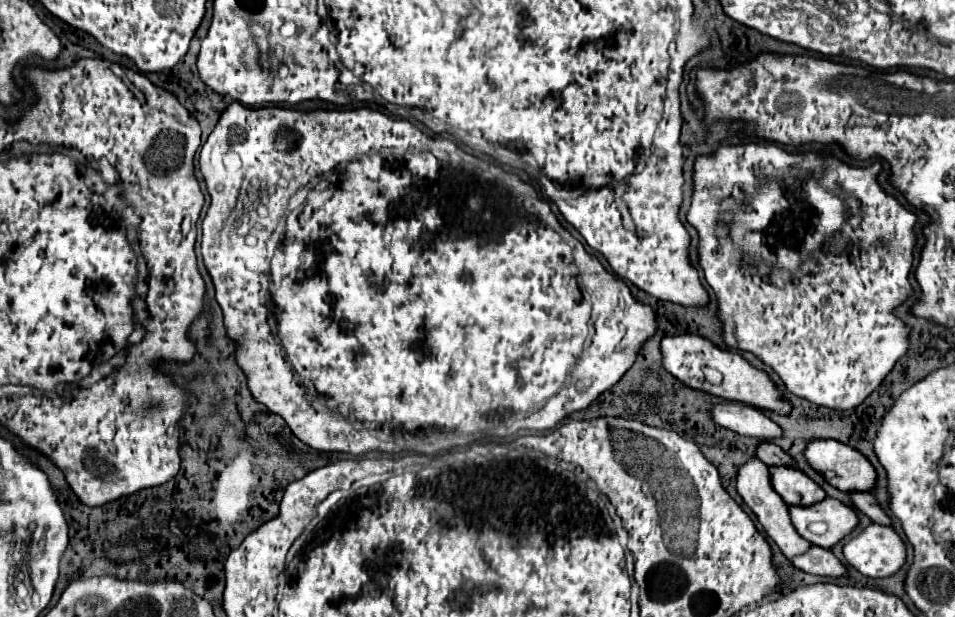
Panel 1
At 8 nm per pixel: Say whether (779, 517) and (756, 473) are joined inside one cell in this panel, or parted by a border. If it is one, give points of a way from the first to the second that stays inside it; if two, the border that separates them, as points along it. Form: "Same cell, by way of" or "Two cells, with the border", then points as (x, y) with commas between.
Same cell, by way of (762, 495)

